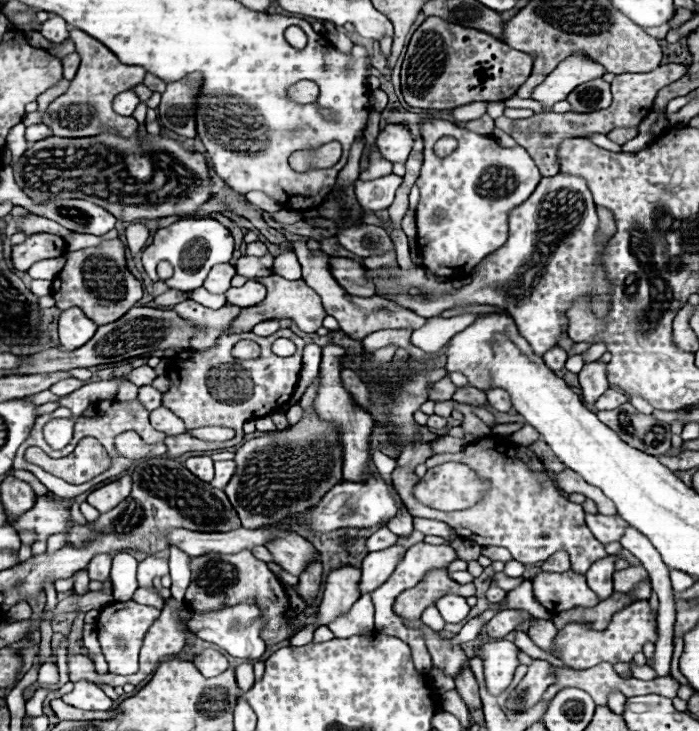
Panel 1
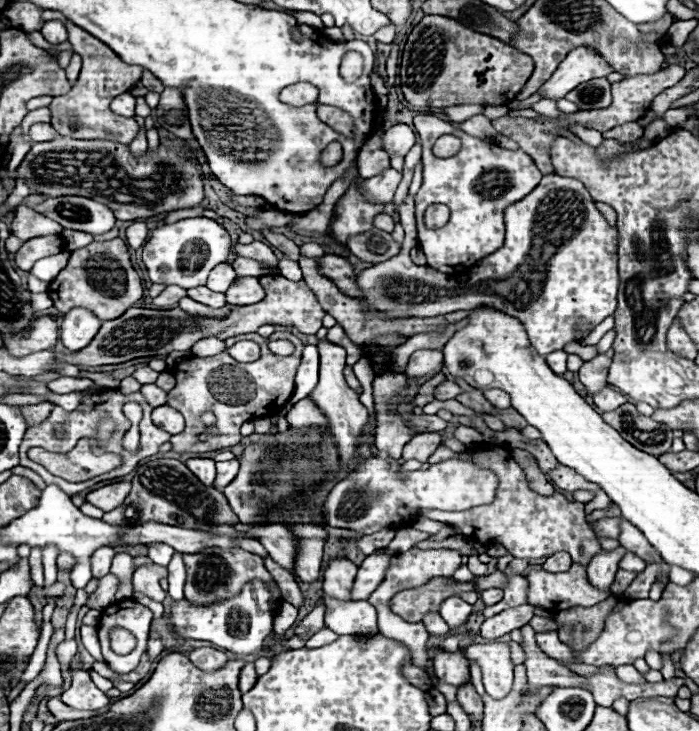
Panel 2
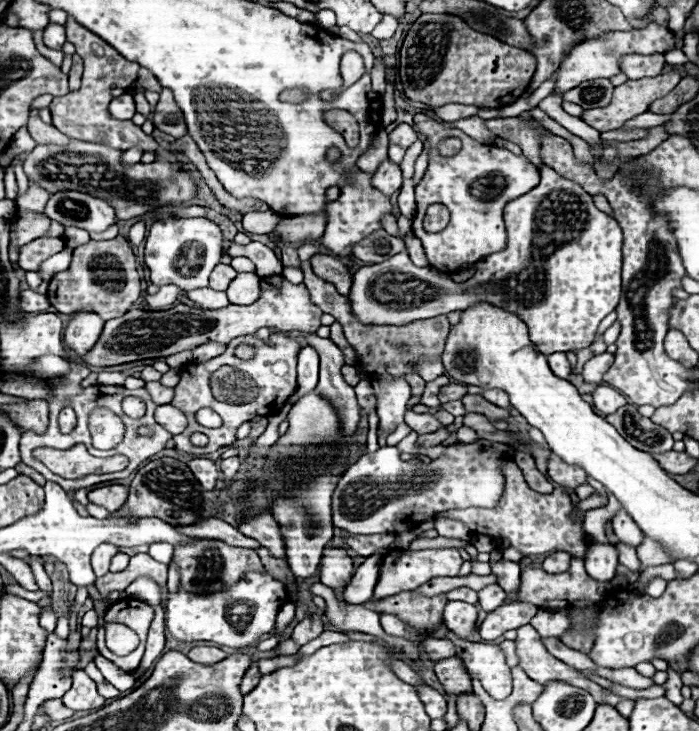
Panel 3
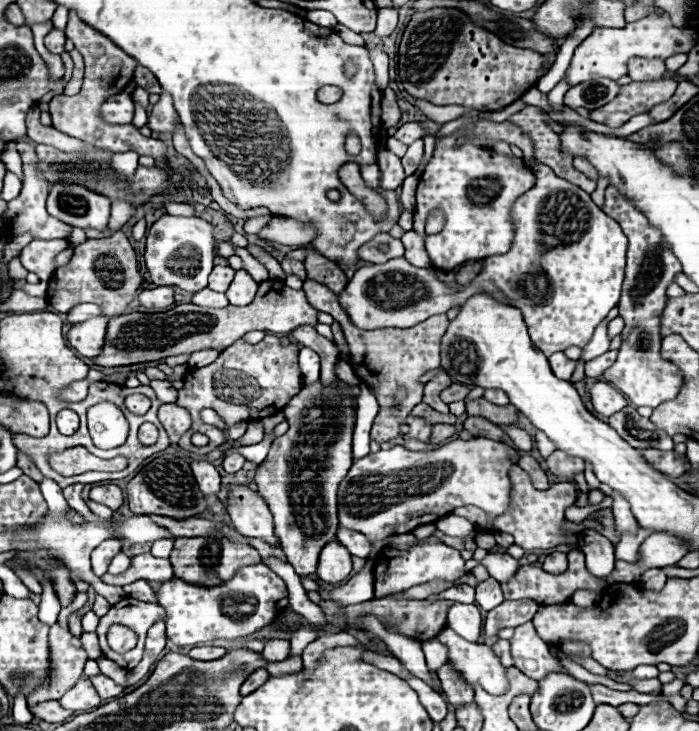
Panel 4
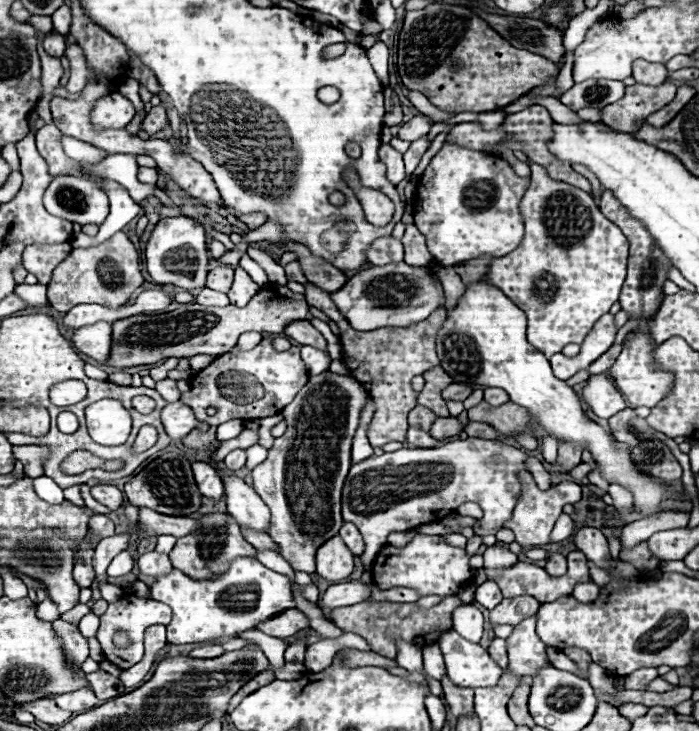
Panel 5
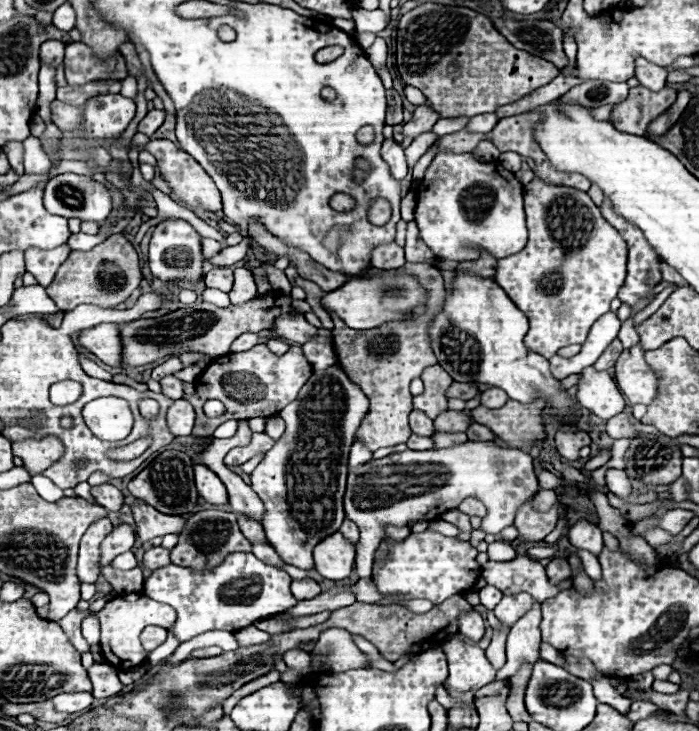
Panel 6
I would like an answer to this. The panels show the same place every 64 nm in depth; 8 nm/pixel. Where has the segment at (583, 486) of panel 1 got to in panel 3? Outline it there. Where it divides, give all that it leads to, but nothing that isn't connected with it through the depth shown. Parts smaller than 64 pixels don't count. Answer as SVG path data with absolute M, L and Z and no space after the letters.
M552 454L548 460L548 476L556 484L560 484L562 488L568 488L568 490L572 490L580 484L586 484L586 474L582 472L582 468L562 462L556 454Z

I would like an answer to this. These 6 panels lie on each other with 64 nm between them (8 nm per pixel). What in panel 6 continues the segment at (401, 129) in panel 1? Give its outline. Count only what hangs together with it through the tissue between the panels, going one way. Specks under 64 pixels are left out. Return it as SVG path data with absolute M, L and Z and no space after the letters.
M426 104L417 106L412 119L403 126L402 134L410 136L410 138L416 138L416 136L420 136L424 132L430 132L438 118L440 118L438 112L434 112L430 106L426 106Z

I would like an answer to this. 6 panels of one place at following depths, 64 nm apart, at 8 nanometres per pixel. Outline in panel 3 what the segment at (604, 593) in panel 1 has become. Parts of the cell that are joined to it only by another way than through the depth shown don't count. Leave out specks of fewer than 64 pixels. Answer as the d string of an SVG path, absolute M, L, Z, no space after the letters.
M592 540L588 556L586 556L586 572L596 582L610 582L616 576L618 566L618 550L610 544L598 544Z

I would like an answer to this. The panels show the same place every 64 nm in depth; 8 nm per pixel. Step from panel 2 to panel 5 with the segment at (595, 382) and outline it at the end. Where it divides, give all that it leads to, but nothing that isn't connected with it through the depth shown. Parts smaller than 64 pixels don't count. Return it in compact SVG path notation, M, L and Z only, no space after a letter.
M612 346L608 352L604 352L598 360L594 360L590 366L588 366L588 374L604 374L616 360L616 356L620 354L622 346Z

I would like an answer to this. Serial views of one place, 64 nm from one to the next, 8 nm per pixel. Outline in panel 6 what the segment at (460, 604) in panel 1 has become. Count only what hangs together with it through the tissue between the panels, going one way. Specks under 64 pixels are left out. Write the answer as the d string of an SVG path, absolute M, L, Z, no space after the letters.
M476 610L460 614L458 618L460 618L458 634L466 636L466 638L470 638L474 642L480 642L480 638L484 636L484 618Z

